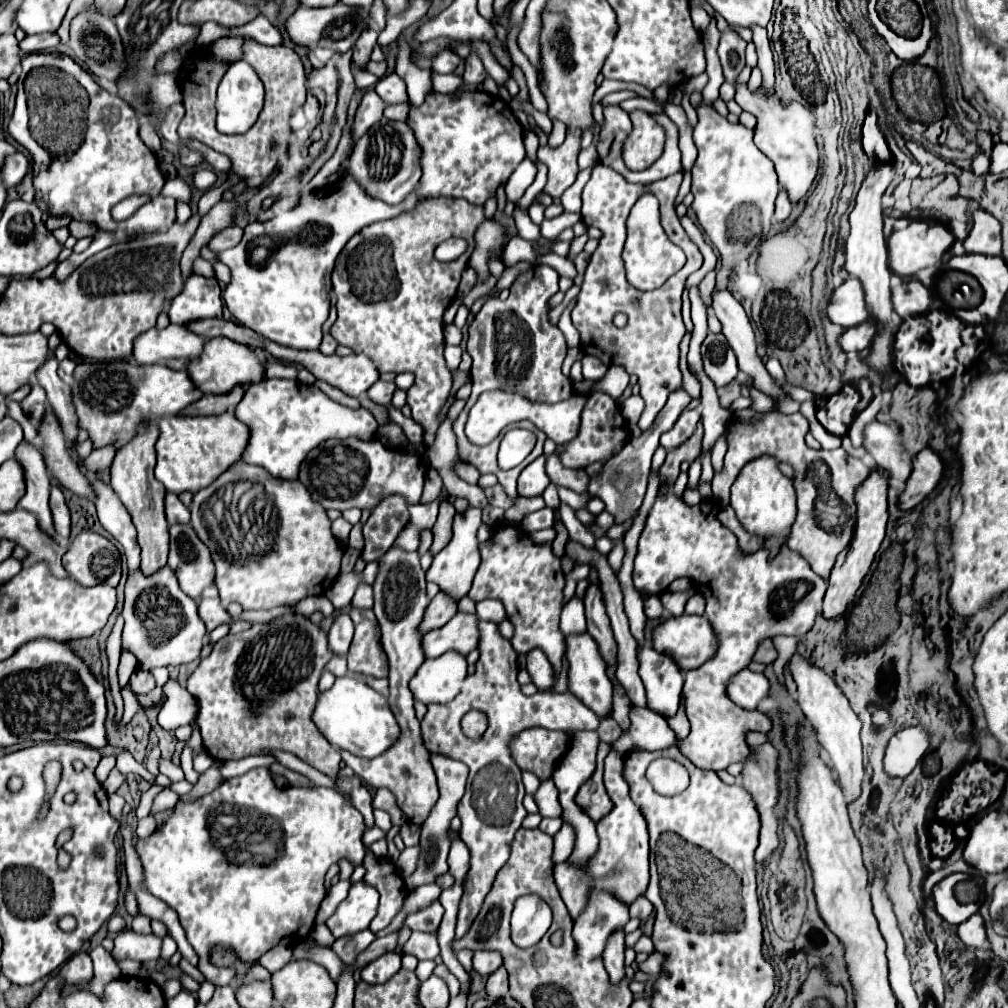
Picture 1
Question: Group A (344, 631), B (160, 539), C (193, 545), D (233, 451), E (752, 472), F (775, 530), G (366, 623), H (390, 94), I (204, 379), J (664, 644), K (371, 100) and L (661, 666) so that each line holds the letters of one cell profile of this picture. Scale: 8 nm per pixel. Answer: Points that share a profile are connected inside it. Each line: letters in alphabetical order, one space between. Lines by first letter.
A
B
C
D
E F
G
H
I
J
K
L

